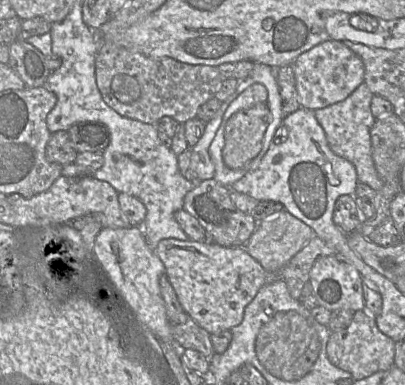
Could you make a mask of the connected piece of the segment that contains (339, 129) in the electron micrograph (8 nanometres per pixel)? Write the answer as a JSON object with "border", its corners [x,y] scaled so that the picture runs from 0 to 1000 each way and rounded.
{"border":[[[896,213],[847,262],[783,283],[775,296],[800,338],[815,387],[874,429],[886,473],[933,499],[948,473],[938,465],[919,410],[914,340],[926,304],[916,291],[914,273],[921,247]]]}

